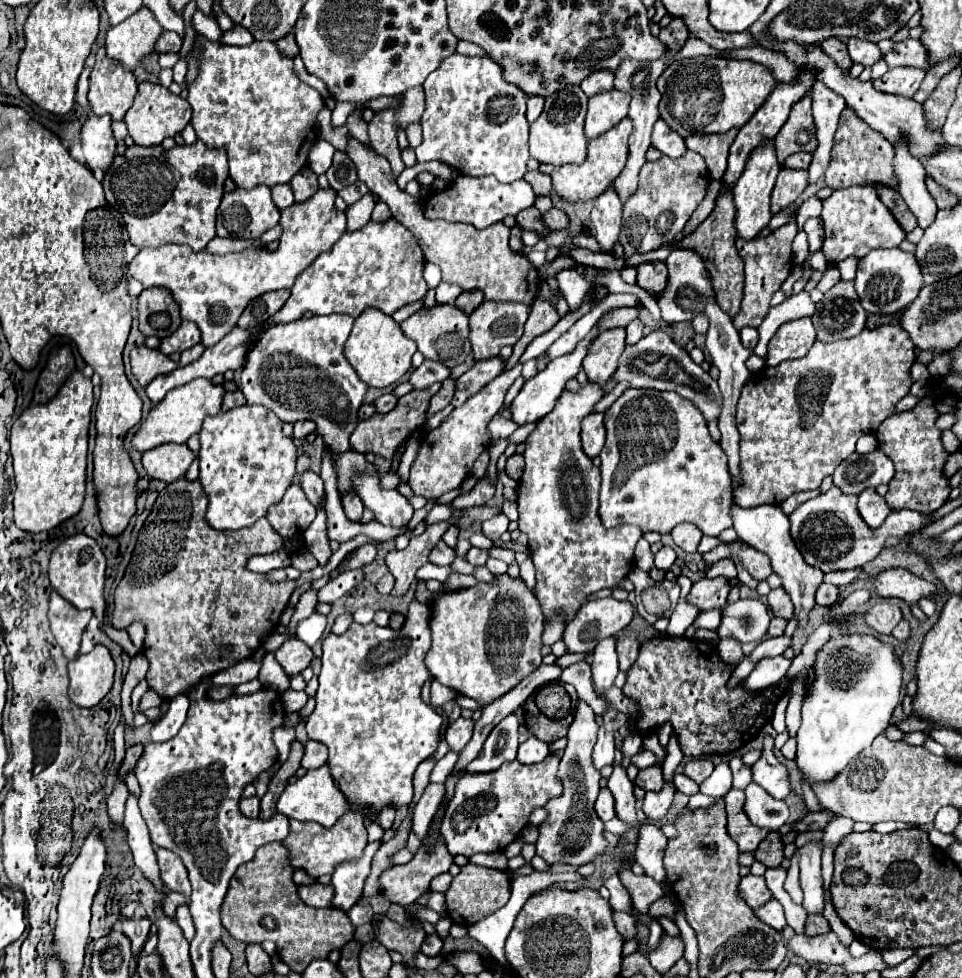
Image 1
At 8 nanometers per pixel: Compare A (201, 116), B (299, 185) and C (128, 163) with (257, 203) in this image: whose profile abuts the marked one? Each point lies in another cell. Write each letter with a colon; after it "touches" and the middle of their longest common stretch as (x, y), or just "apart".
A: touches (254, 187)
B: apart
C: touches (216, 214)

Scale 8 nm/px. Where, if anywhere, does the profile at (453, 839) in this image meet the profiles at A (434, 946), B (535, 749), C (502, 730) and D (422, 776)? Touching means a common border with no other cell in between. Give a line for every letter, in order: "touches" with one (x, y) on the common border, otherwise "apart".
A: apart
B: touches (532, 763)
C: touches (490, 771)
D: apart

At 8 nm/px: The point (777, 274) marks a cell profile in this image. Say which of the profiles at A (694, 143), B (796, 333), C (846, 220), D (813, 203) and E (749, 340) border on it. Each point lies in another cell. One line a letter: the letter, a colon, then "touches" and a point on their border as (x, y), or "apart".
A: apart
B: apart
C: apart
D: touches (796, 224)
E: touches (748, 326)

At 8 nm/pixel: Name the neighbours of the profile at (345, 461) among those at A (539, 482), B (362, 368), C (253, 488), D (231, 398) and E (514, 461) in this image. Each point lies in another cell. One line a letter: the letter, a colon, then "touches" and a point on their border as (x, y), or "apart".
A: apart
B: apart
C: apart
D: apart
E: apart

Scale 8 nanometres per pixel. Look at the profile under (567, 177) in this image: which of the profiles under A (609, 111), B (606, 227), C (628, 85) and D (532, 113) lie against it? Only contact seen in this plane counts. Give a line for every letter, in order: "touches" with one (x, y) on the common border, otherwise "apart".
A: touches (609, 130)
B: touches (603, 192)
C: touches (627, 150)
D: apart

